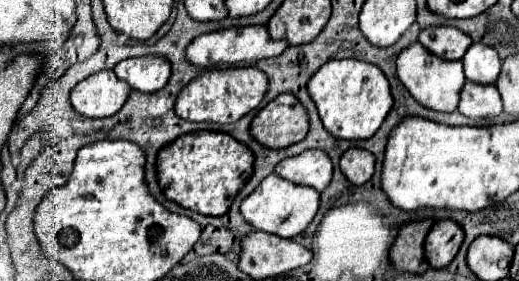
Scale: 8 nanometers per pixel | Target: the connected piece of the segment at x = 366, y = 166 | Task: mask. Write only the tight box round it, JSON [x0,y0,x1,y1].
[341,147,375,185]

